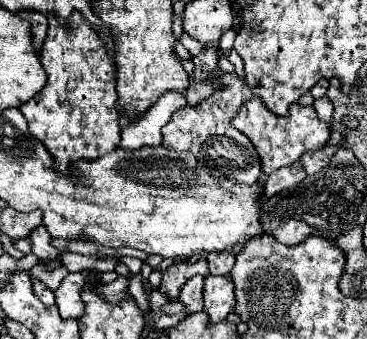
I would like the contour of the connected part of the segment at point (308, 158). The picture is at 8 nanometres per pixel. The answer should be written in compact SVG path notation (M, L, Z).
M327 145L327 149L321 149L319 153L305 153L305 155L299 159L299 161L301 161L301 167L305 169L305 173L307 173L307 175L313 175L313 173L321 171L321 169L331 161L333 149L337 149L337 147Z

